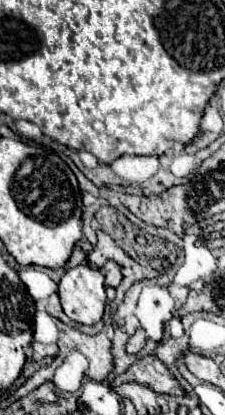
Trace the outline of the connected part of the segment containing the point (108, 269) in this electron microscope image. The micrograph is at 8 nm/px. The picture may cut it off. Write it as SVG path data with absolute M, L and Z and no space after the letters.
M113 261L105 263L103 275L105 275L105 285L109 285L109 287L117 287L121 283L121 277L123 277L121 267L117 263L113 263Z

